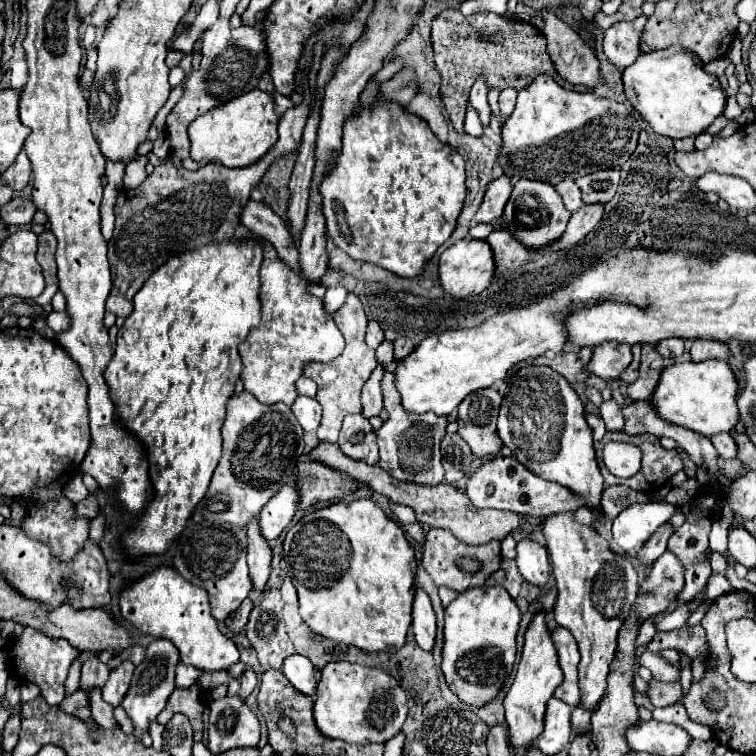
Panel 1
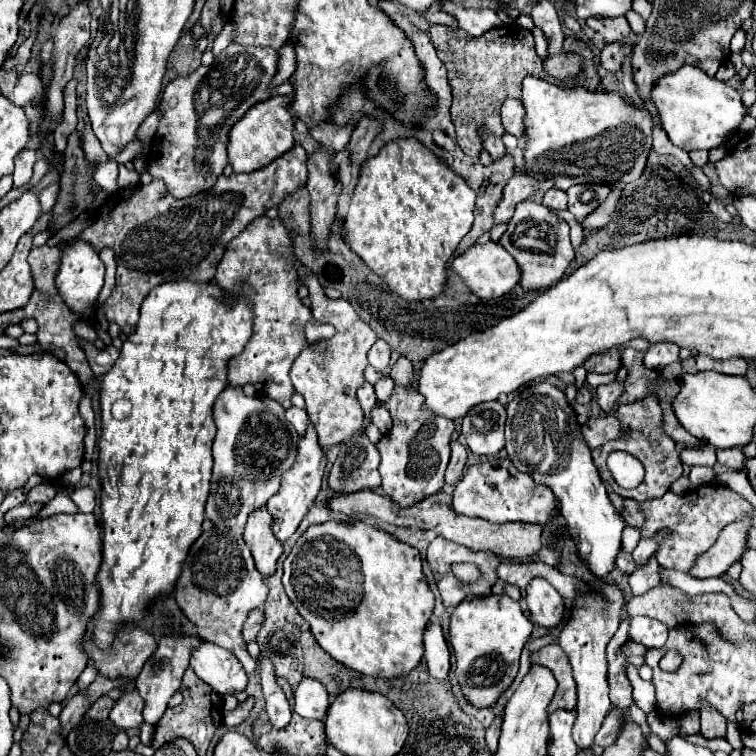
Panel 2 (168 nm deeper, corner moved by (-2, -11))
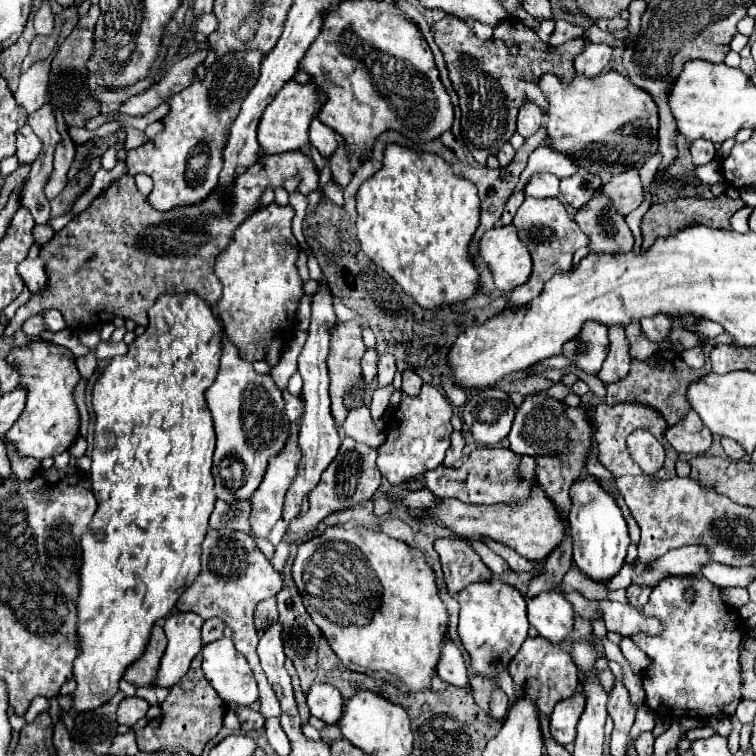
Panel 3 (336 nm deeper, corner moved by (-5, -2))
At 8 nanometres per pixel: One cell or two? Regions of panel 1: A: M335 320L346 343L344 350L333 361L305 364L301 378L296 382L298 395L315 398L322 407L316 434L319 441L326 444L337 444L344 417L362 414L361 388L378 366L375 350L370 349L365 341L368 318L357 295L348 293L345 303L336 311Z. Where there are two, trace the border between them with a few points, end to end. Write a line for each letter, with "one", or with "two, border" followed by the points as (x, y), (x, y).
A: two, border (302, 376), (306, 376), (316, 385), (314, 397)

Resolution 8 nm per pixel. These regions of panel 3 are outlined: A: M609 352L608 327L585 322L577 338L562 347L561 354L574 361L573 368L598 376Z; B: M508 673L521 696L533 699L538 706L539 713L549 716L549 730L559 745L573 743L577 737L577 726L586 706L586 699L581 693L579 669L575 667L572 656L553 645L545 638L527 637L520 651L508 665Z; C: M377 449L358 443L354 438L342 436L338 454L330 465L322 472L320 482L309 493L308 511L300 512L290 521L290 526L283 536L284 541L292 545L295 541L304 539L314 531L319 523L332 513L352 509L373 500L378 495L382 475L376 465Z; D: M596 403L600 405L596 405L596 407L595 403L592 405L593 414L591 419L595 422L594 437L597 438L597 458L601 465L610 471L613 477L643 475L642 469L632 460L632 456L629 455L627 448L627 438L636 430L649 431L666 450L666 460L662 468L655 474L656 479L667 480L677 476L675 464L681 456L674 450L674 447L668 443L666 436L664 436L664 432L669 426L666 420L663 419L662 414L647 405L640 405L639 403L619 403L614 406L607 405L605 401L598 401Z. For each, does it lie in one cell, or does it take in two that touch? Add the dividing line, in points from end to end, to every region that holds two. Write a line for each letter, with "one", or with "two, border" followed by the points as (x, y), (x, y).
A: one
B: two, border (579, 690), (563, 698), (549, 715)
C: one
D: one

